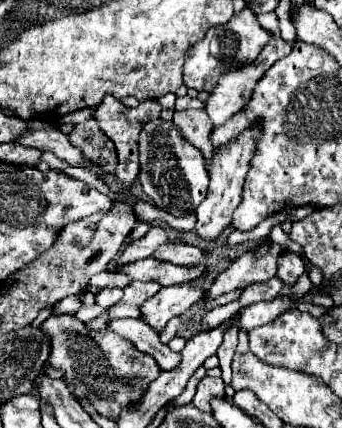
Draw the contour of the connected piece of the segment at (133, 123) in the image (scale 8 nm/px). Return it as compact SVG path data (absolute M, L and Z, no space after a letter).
M105 95L103 103L97 107L97 113L95 113L95 119L101 127L101 131L115 143L115 149L117 149L117 155L119 155L119 165L115 169L115 175L117 175L117 181L123 183L123 185L131 185L137 175L139 175L139 159L137 159L137 137L139 137L139 131L143 129L143 125L155 117L159 117L161 113L161 103L157 99L145 99L143 103L139 103L137 107L129 109L125 107L115 95Z

